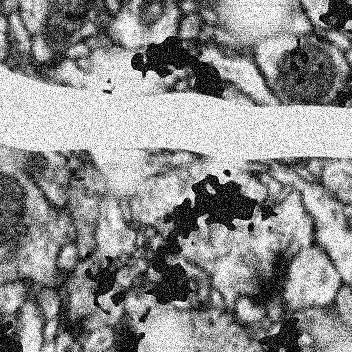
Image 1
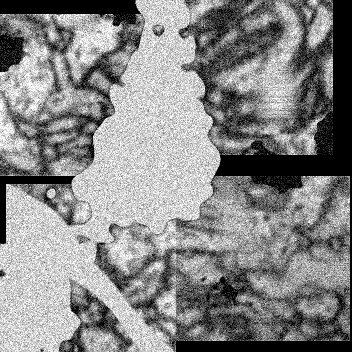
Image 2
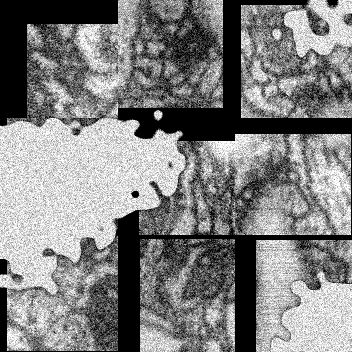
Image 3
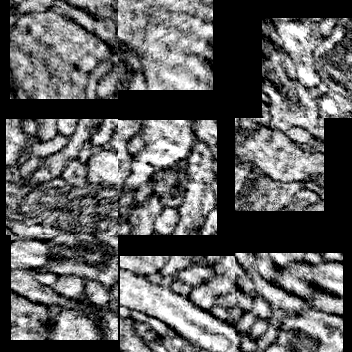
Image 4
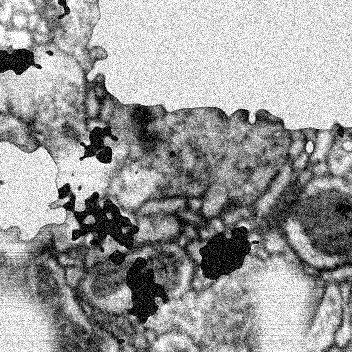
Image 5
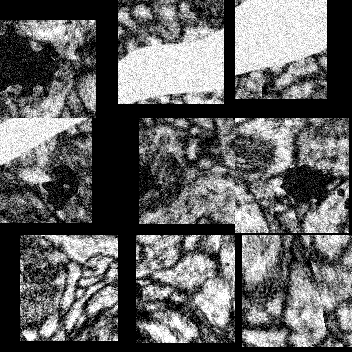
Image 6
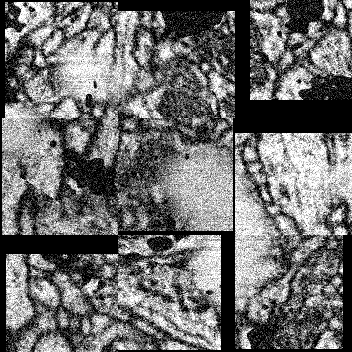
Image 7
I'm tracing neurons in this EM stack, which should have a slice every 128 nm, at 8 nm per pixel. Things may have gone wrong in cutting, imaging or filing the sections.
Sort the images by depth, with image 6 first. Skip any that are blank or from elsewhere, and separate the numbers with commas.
6, 2, 4, 7, 3, 1, 5

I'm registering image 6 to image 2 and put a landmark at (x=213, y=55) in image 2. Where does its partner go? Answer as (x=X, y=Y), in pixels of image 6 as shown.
(x=87, y=77)

